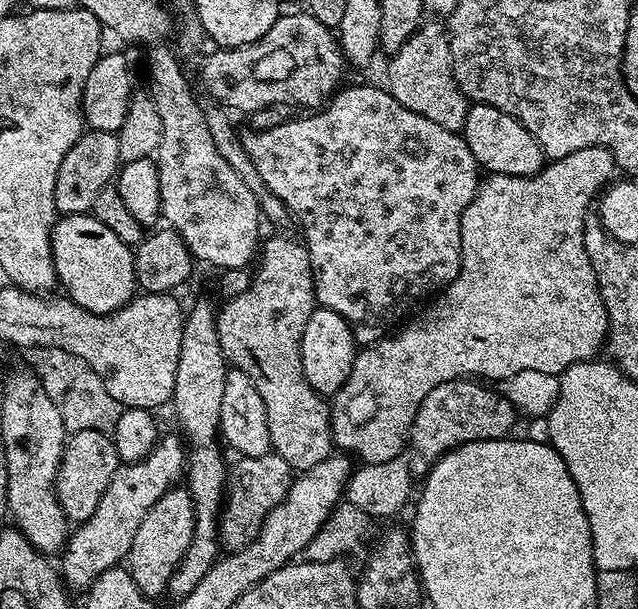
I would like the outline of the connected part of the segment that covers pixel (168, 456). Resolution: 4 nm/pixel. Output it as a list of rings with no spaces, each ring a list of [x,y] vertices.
[[[176,434],[158,438],[157,444],[138,463],[127,463],[118,466],[111,477],[111,485],[99,497],[99,505],[95,505],[95,513],[76,528],[77,532],[68,536],[67,542],[60,552],[59,575],[66,588],[81,587],[88,589],[97,580],[97,575],[107,569],[118,566],[128,560],[131,541],[135,541],[135,533],[139,529],[139,521],[163,497],[163,493],[182,478],[187,467],[187,451],[182,440]]]

